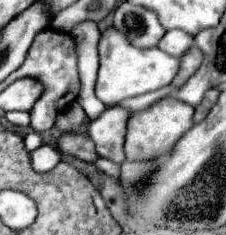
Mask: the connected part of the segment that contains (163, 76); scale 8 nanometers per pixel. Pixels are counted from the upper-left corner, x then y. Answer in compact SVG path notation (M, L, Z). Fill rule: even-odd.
M107 28L101 34L99 56L101 56L101 66L95 84L95 94L105 106L117 106L125 98L159 90L171 84L175 74L179 72L179 58L169 56L159 48L151 48L151 50L135 48L133 44L127 44L127 40L123 40L123 34L119 34L115 28Z

